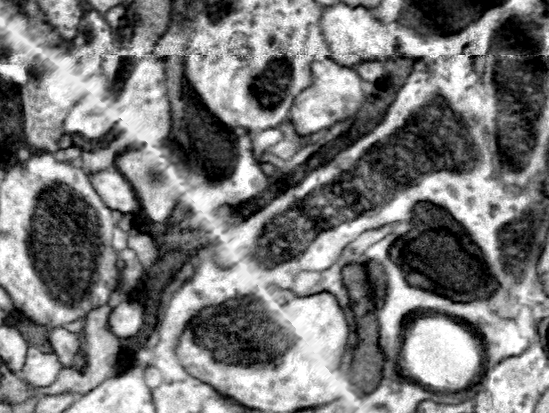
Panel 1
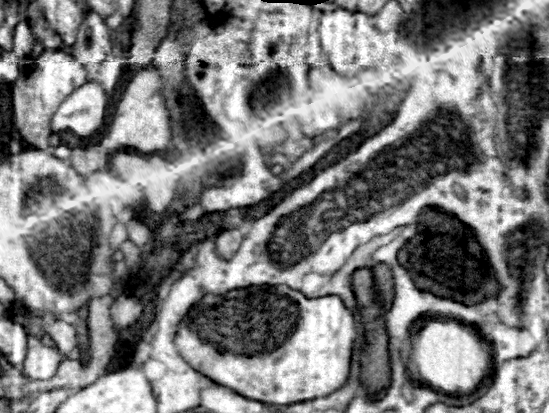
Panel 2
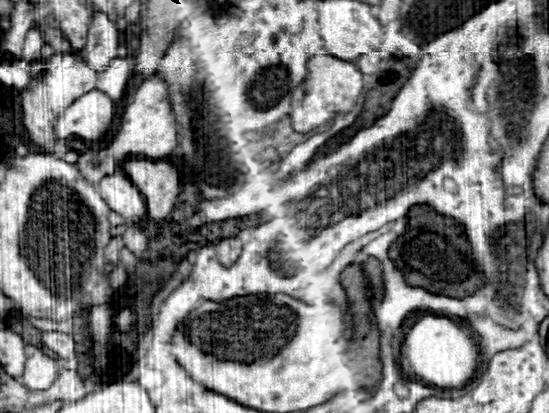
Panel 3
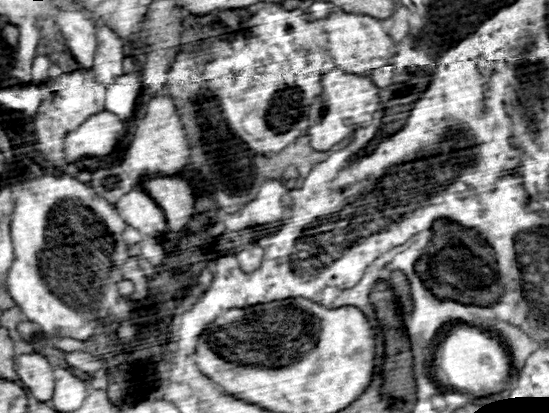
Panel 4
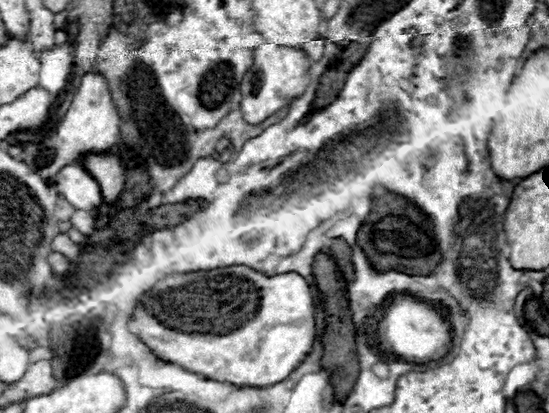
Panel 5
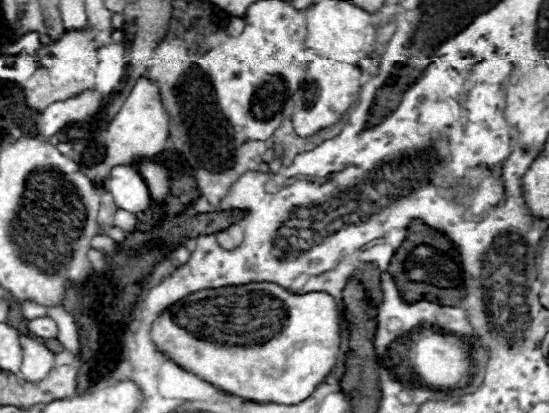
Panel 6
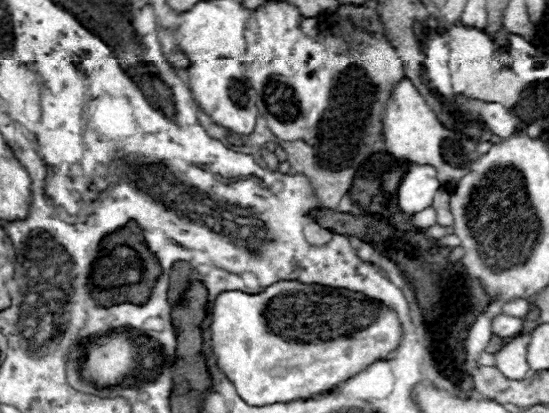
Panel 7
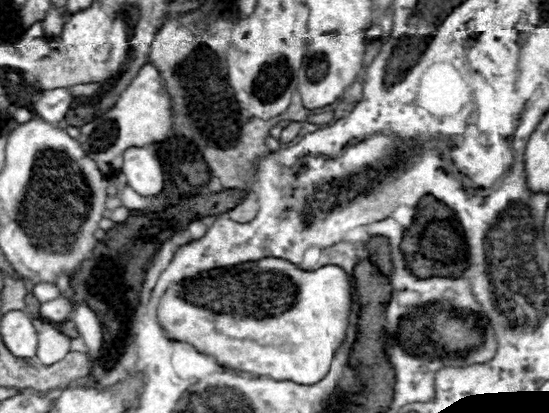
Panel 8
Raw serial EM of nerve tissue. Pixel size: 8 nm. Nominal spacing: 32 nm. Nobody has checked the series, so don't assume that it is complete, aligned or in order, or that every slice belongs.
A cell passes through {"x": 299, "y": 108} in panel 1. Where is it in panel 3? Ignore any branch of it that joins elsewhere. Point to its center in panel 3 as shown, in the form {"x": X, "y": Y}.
{"x": 334, "y": 85}

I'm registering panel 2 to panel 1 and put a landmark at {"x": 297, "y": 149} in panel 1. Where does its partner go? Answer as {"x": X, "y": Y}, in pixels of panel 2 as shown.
{"x": 306, "y": 151}

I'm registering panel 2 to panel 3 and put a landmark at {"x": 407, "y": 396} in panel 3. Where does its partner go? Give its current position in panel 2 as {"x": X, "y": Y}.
{"x": 415, "y": 402}

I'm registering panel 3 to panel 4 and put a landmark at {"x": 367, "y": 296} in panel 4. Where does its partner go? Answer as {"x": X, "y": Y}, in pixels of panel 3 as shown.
{"x": 336, "y": 280}

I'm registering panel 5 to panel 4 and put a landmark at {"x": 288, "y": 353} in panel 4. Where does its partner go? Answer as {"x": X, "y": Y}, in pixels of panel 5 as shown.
{"x": 231, "y": 323}

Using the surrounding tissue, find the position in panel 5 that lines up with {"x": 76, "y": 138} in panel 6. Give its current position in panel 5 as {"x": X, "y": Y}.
{"x": 26, "y": 140}

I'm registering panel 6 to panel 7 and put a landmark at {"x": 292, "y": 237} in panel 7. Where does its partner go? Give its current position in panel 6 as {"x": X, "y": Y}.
{"x": 256, "y": 237}

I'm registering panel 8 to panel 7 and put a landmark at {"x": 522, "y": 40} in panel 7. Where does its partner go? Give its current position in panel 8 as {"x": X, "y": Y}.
{"x": 31, "y": 27}

